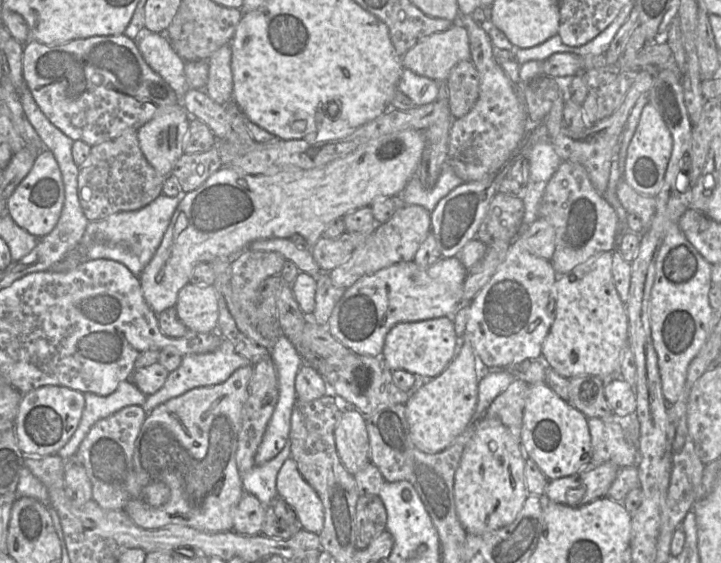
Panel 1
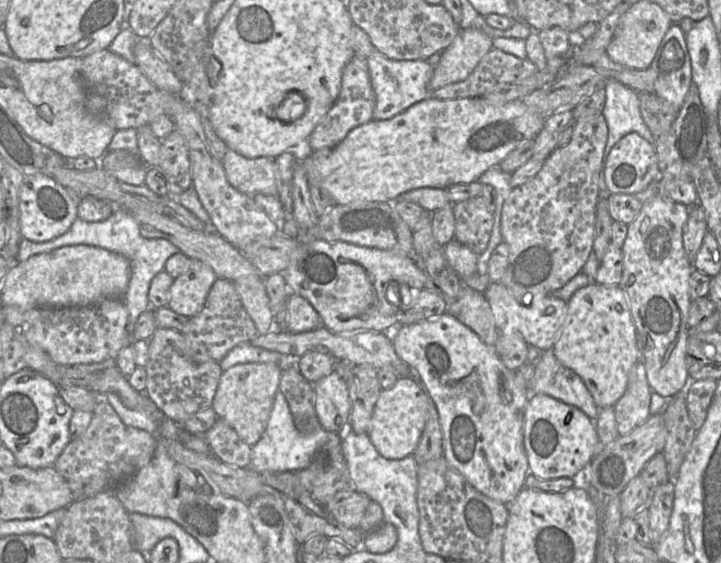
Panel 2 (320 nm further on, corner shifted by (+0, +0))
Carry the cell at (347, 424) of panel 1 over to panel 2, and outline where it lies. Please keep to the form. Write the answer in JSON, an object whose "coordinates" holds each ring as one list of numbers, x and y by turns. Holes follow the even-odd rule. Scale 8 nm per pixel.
{"coordinates":[[335,371,313,384,315,411,324,430,334,433,349,429,351,404,346,381]]}

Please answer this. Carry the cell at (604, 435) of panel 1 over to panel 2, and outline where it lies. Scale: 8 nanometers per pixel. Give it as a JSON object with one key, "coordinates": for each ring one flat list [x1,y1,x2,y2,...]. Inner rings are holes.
{"coordinates":[[552,349,541,352,528,389,530,394,547,394,573,405,592,420,597,418,600,410,581,377,562,365]]}

